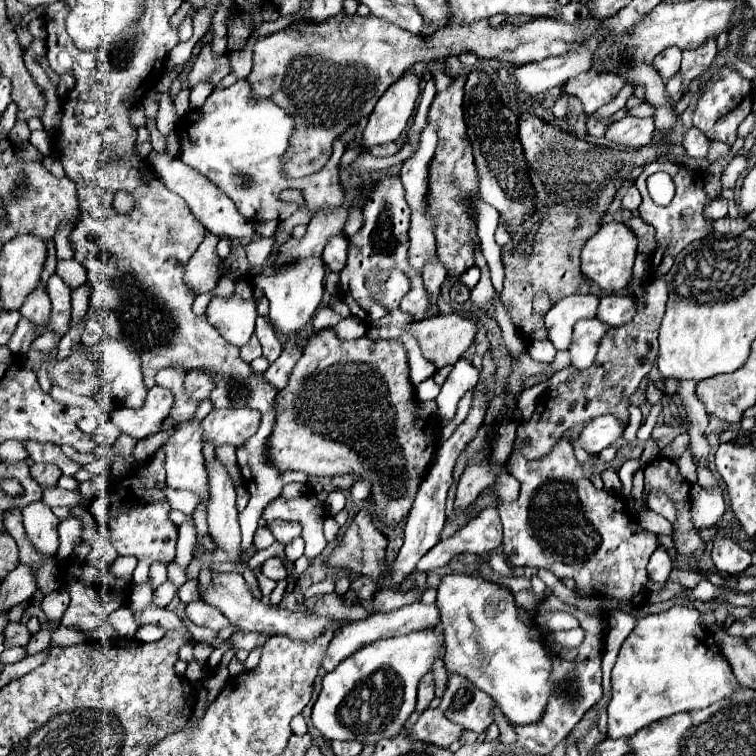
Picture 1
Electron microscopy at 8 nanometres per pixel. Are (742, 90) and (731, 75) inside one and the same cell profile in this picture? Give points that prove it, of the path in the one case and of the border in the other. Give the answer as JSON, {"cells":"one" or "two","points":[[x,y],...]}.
{"cells":"one","points":[[733,85]]}

